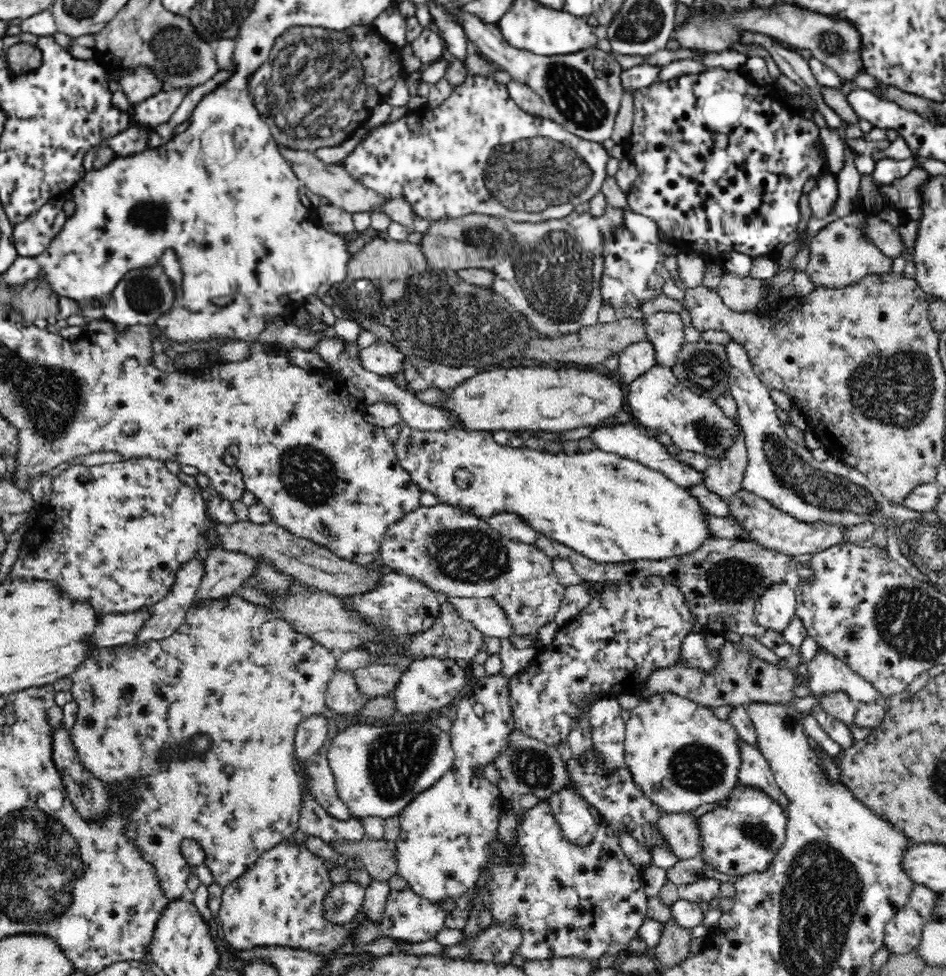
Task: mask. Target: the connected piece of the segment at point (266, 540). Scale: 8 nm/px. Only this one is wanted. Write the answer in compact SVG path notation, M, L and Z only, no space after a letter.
M250 520L238 521L236 524L229 525L218 522L218 526L210 535L210 538L215 533L221 535L222 545L228 551L238 551L249 557L263 554L269 562L275 564L282 572L293 574L305 586L333 594L338 598L346 596L350 598L355 593L368 591L378 578L379 572L367 570L362 565L354 565L342 560L326 547L296 537L274 520L264 524L256 524Z

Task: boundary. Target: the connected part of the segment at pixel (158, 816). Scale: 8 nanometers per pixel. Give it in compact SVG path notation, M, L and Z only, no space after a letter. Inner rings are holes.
M240 590L235 591L234 593L229 594L229 596L226 596L224 598L212 600L208 602L208 604L200 606L200 608L191 607L190 610L188 610L188 614L185 617L184 623L171 636L162 638L162 640L148 641L145 647L133 646L124 648L124 646L118 645L118 648L116 648L116 650L114 650L114 647L89 648L85 660L81 661L80 664L78 664L76 670L72 672L71 677L73 678L73 685L70 687L71 697L74 701L78 702L78 706L80 706L80 708L78 708L76 723L74 724L74 726L72 726L72 729L70 729L70 735L74 748L76 749L77 755L80 757L82 764L90 772L96 774L100 780L103 780L105 784L108 784L108 782L109 784L112 784L114 780L124 780L124 778L128 778L128 776L149 776L149 788L152 789L150 789L149 791L146 791L146 789L144 789L141 792L141 796L143 796L143 799L141 800L141 803L138 804L137 809L133 812L133 816L135 816L135 820L137 820L137 824L139 824L139 827L137 828L137 832L139 832L139 835L137 836L137 843L140 845L140 850L144 853L144 856L147 857L147 860L150 860L152 864L156 864L156 871L158 871L158 877L160 877L161 887L164 889L164 892L166 893L166 896L168 896L168 898L172 898L173 900L180 899L183 898L188 892L187 882L193 872L193 867L190 866L189 862L184 856L182 850L183 840L186 840L188 838L199 839L201 845L205 848L205 851L208 854L205 863L208 864L208 867L210 867L210 870L212 870L212 873L214 874L214 881L223 886L224 884L228 884L230 880L234 880L234 878L240 877L251 866L252 862L256 862L256 860L258 860L258 857L260 855L263 855L267 850L278 846L278 844L280 843L287 842L290 839L290 836L292 836L292 832L294 832L296 828L299 828L299 808L300 792L302 792L302 779L300 779L300 775L296 773L296 769L294 769L294 765L292 765L292 760L294 760L294 753L292 753L292 744L295 740L295 734L298 726L308 717L318 715L324 717L327 720L327 738L323 742L322 748L319 748L317 756L313 758L313 761L309 764L309 769L307 770L307 774L311 774L311 783L309 784L309 786L311 786L311 790L313 790L313 792L317 796L320 806L330 816L340 821L347 821L348 819L350 819L348 809L342 802L342 799L340 799L340 797L338 796L336 787L334 786L334 777L332 771L330 770L330 767L328 766L327 761L327 750L330 748L332 740L334 740L334 738L339 734L339 730L334 720L334 713L328 708L328 705L325 703L328 685L330 684L330 681L332 680L332 677L335 675L336 672L335 663L337 662L338 655L338 652L332 652L330 651L330 648L326 648L323 644L320 644L318 640L314 640L314 636L308 635L308 633L300 632L300 629L298 629L298 627L296 627L296 625L294 625L292 621L284 619L284 615L282 615L282 612L278 611L275 606L268 607L262 603L254 603L248 599L244 599L244 596L242 596ZM192 736L206 736L206 738L210 738L210 750L208 750L208 754L206 754L206 756L202 756L202 758L190 758L190 760L182 760L182 762L172 761L172 764L170 764L170 766L166 765L165 767L158 767L158 765L156 765L156 756L158 755L158 750L160 750L160 748L164 748L164 746L170 746L170 742L172 742L172 740L174 740L174 742L178 742L178 744L180 744L180 742L188 742L188 738L192 738Z

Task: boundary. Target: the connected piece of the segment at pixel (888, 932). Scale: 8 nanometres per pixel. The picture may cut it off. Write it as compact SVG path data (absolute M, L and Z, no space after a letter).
M910 905L903 906L885 926L885 943L898 954L914 951L920 942L920 932L926 922Z

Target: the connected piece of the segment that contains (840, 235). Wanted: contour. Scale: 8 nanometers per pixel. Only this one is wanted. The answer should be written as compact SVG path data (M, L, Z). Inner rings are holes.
M850 213L821 228L810 245L810 262L805 273L816 287L846 288L868 274L890 271L890 257L886 257L864 235L860 235L860 220L866 214Z

